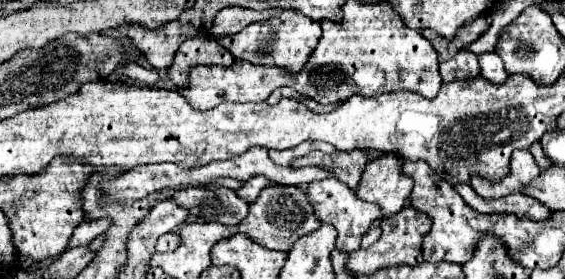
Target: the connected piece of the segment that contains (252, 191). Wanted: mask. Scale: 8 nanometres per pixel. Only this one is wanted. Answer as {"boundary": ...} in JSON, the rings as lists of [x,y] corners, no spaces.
{"boundary":[[[260,175],[260,177],[252,177],[252,179],[248,179],[248,181],[244,183],[244,187],[238,189],[236,193],[238,193],[240,197],[244,197],[244,201],[252,203],[252,201],[256,201],[256,197],[260,195],[260,191],[262,191],[264,187],[270,187],[272,183],[274,183],[274,181],[266,179],[264,175]]]}

